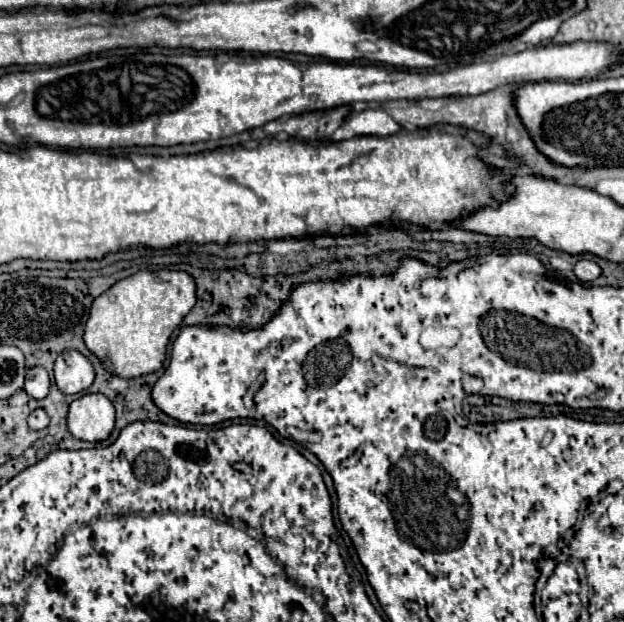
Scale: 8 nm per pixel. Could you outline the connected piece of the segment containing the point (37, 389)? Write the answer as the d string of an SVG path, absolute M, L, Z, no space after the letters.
M32 367L26 371L26 383L24 383L24 391L34 397L34 399L44 399L48 395L48 387L50 387L50 379L46 369L42 367Z

